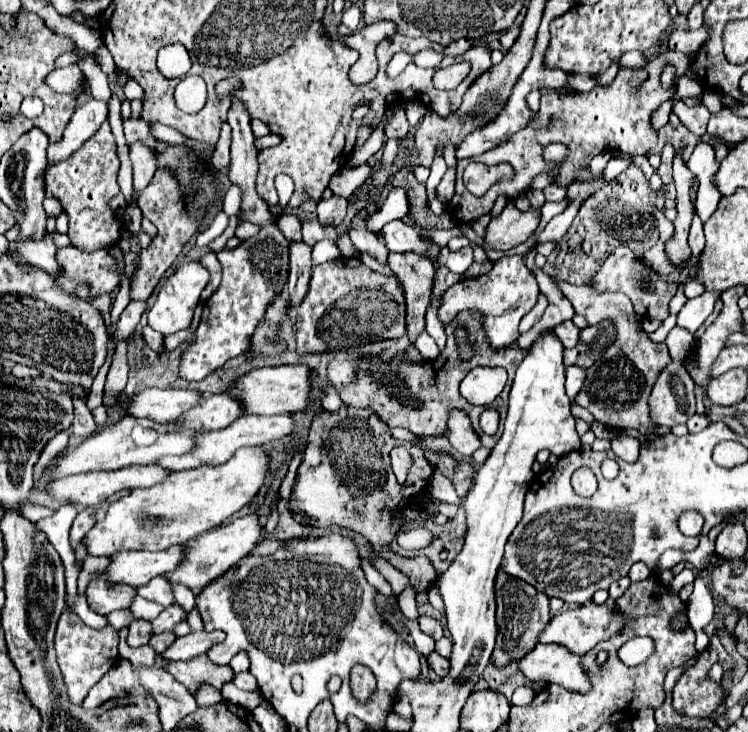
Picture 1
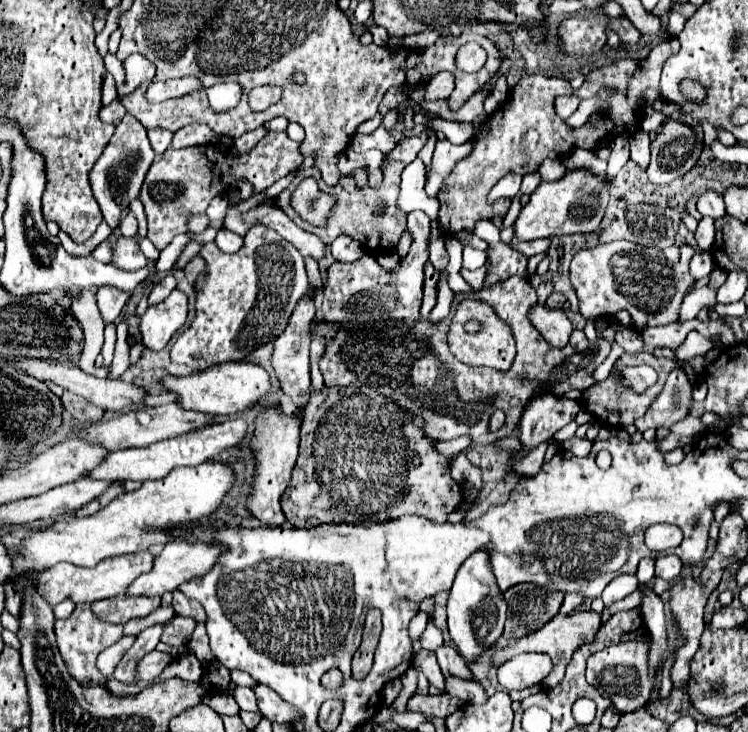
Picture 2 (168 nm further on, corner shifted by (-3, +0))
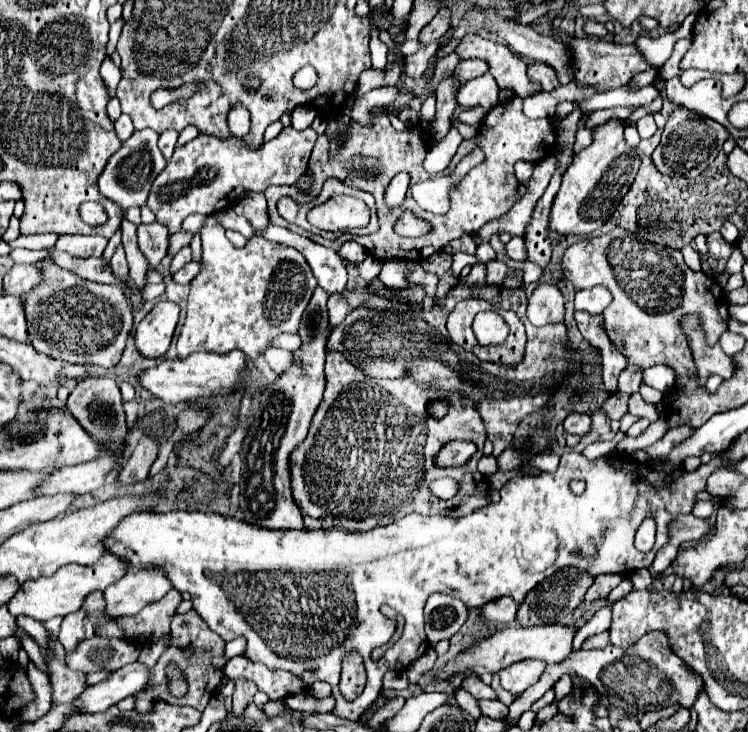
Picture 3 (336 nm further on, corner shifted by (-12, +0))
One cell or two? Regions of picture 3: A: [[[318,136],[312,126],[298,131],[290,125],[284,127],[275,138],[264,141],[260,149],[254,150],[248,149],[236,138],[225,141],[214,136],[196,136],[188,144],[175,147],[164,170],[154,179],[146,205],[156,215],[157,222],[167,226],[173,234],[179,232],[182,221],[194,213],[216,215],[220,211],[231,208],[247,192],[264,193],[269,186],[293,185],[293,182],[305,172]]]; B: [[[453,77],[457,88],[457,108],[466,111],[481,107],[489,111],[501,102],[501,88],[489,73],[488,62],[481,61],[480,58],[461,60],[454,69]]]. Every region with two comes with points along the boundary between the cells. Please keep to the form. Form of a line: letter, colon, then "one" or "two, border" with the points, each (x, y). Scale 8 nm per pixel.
A: one
B: two, border (488, 73), (486, 72), (481, 76), (466, 81), (457, 89)

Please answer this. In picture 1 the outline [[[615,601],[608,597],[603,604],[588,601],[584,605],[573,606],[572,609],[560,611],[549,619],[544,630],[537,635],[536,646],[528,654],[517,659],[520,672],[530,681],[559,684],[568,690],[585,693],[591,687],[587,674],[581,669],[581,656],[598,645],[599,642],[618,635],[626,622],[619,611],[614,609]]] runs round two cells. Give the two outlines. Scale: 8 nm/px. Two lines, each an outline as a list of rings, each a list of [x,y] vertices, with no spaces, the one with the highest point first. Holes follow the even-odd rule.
[[[608,597],[608,600],[603,604],[594,604],[594,602],[588,601],[584,605],[577,605],[573,606],[572,609],[560,611],[557,616],[554,615],[549,619],[544,630],[537,635],[537,643],[564,646],[564,649],[568,649],[569,653],[581,657],[599,642],[608,640],[620,632],[626,619],[621,617],[619,611],[615,610],[614,607],[615,601]]]
[[[539,644],[517,659],[520,672],[530,681],[559,684],[568,690],[585,693],[591,687],[581,669],[581,657],[569,653],[564,646]]]

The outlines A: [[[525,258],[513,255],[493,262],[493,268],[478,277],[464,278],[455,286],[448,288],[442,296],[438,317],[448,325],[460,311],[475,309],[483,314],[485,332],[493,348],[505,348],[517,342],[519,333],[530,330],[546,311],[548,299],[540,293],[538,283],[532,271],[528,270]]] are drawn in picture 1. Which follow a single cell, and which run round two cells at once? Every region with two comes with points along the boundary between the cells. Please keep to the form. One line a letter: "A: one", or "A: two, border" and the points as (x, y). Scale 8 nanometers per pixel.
A: two, border (540, 293), (535, 303), (521, 318), (518, 324), (519, 332)

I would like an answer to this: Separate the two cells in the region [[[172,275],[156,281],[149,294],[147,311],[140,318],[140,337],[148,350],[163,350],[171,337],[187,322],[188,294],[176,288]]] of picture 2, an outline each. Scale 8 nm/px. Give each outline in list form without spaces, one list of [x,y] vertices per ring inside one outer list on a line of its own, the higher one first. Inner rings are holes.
[[[167,275],[162,280],[156,281],[149,294],[149,306],[155,306],[156,304],[163,303],[163,300],[171,294],[171,292],[176,288],[177,281],[176,278],[172,275]]]
[[[174,290],[163,303],[149,306],[140,318],[140,337],[148,350],[163,350],[171,337],[187,322],[189,297],[182,290]]]

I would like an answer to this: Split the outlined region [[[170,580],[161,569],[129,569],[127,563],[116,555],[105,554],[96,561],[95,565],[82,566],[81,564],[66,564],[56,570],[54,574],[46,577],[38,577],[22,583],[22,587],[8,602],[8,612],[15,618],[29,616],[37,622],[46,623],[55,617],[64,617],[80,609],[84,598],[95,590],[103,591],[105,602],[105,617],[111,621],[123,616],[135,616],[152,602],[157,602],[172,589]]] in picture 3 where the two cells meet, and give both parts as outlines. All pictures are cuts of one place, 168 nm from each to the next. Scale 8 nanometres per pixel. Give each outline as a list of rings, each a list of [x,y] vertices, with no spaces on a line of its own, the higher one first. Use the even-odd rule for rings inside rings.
[[[105,554],[103,558],[96,561],[95,565],[82,566],[81,564],[66,564],[56,570],[54,574],[46,577],[38,577],[22,583],[22,587],[15,596],[8,602],[8,612],[15,618],[19,616],[29,616],[37,622],[46,623],[47,620],[55,617],[64,617],[80,609],[83,606],[84,598],[88,594],[104,591],[124,577],[129,570],[127,563],[116,555]]]
[[[129,569],[123,578],[120,578],[117,582],[113,582],[111,586],[108,586],[103,591],[105,617],[111,621],[117,621],[117,619],[123,616],[135,616],[147,604],[157,602],[157,600],[163,598],[172,587],[170,580],[168,580],[166,574],[161,569]]]

